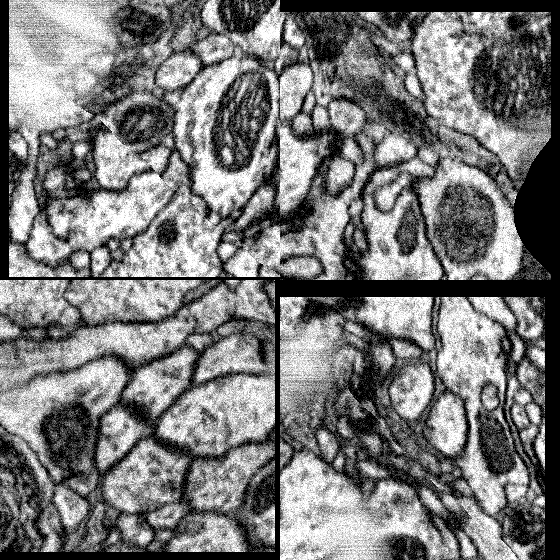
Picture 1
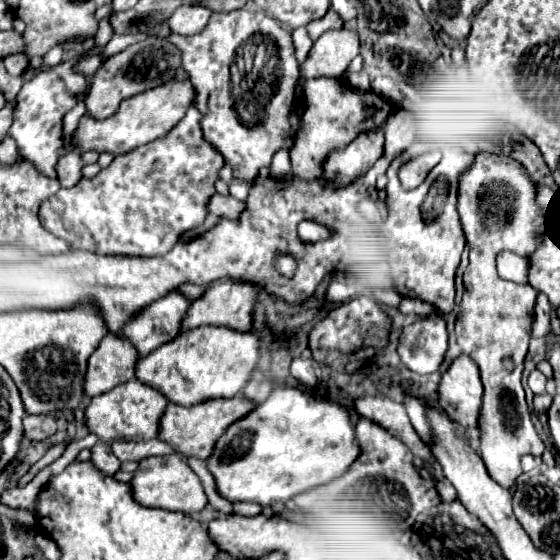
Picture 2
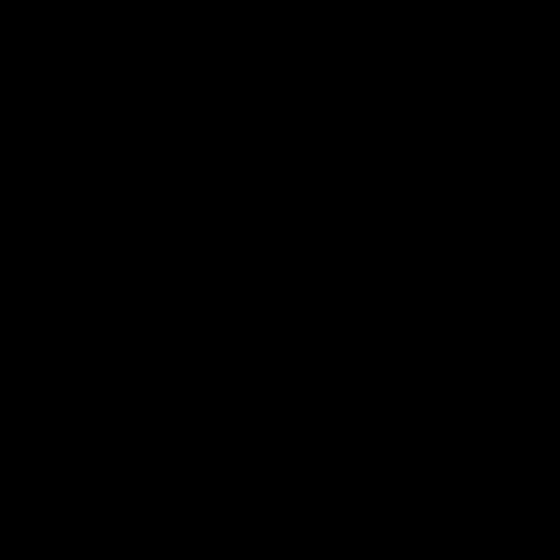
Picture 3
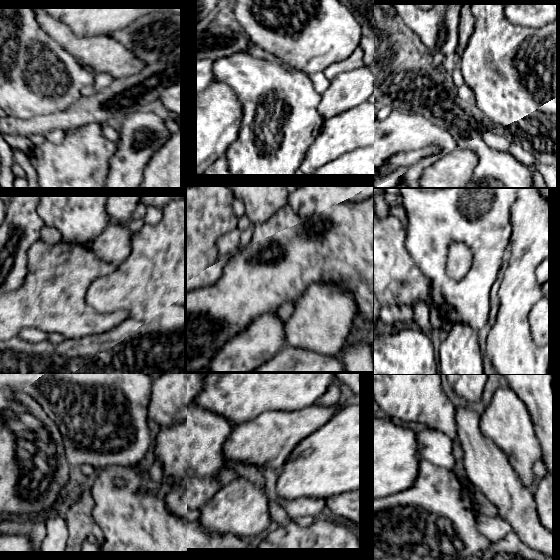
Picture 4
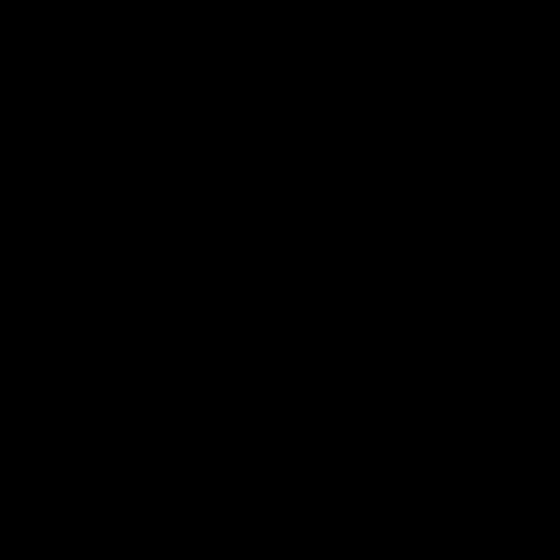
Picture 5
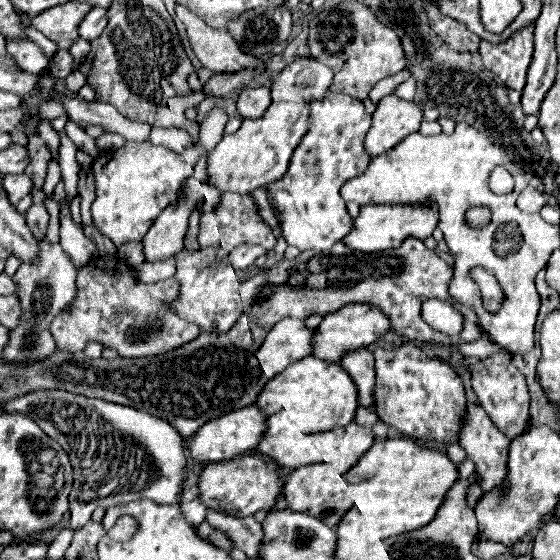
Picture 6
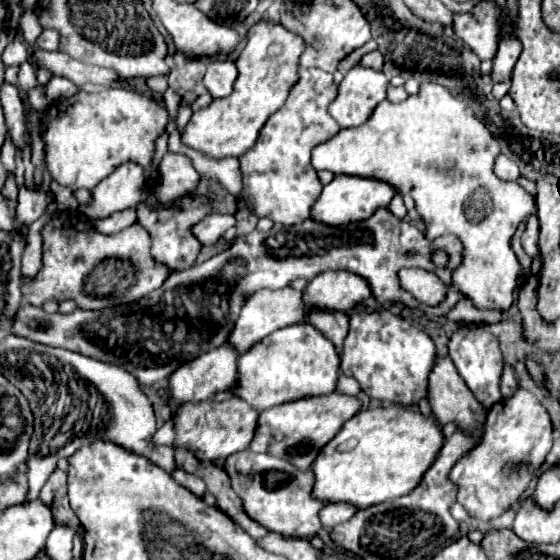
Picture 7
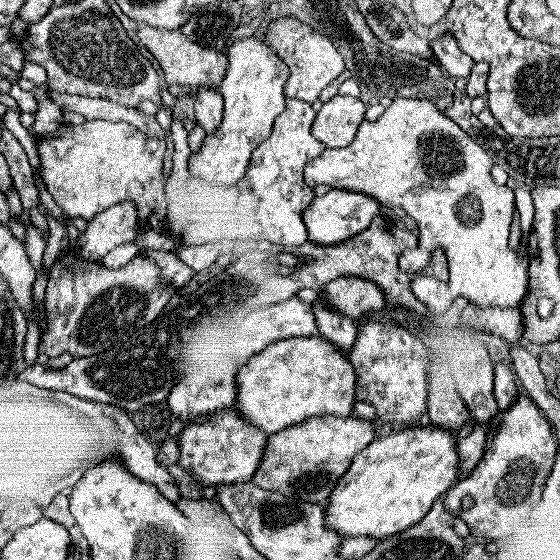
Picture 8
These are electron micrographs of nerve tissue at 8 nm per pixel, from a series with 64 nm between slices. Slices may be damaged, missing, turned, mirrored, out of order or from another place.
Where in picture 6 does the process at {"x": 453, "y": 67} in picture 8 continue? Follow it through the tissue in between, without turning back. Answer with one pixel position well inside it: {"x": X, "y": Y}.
{"x": 510, "y": 62}

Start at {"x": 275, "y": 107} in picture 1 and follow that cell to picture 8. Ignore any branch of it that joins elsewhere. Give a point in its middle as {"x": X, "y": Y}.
{"x": 273, "y": 198}

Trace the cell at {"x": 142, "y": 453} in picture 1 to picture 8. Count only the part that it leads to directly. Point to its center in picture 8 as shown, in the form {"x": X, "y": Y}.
{"x": 225, "y": 451}

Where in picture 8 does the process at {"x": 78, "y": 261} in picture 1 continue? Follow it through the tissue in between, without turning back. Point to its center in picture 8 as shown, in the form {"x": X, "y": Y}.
{"x": 85, "y": 167}

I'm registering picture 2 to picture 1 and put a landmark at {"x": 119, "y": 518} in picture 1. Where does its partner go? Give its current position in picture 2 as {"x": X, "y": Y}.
{"x": 85, "y": 445}

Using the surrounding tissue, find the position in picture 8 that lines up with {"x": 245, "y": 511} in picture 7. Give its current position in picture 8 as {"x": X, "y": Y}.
{"x": 245, "y": 546}

